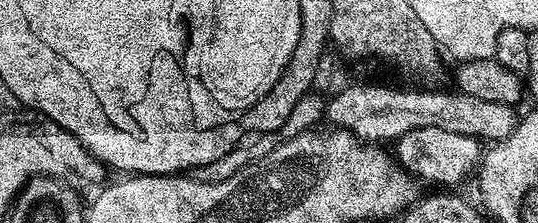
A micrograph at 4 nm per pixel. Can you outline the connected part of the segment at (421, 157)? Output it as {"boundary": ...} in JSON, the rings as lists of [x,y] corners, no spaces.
{"boundary":[[[425,127],[412,129],[396,141],[396,162],[405,174],[415,180],[423,179],[426,183],[435,183],[438,189],[454,189],[457,183],[473,176],[484,159],[483,144],[470,135],[448,133],[448,129]]]}

